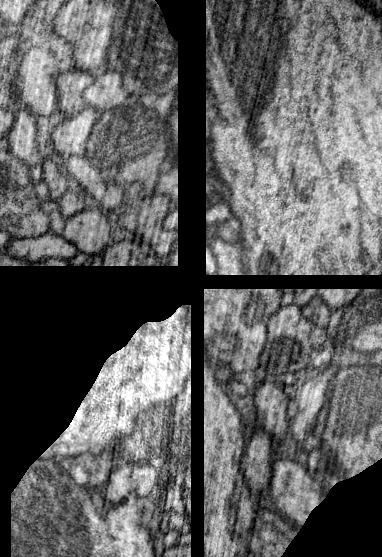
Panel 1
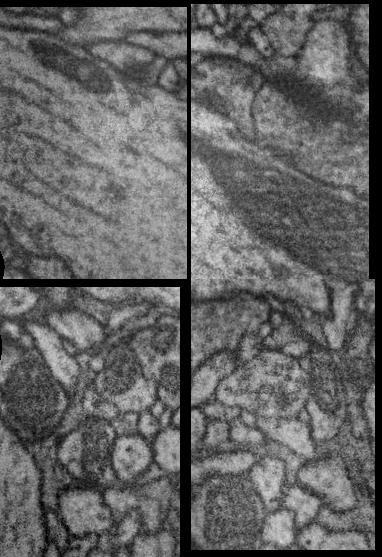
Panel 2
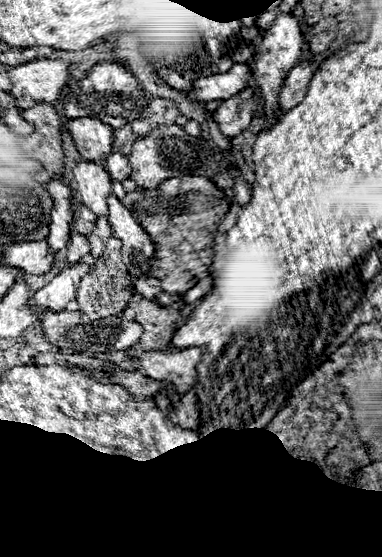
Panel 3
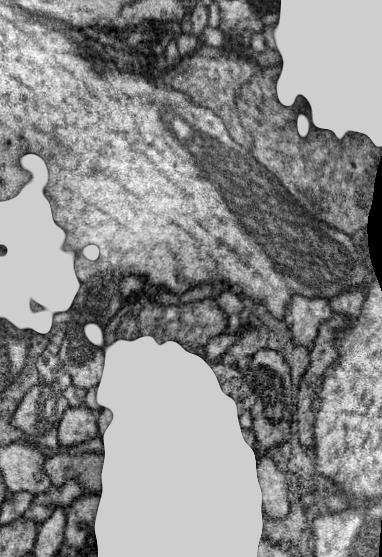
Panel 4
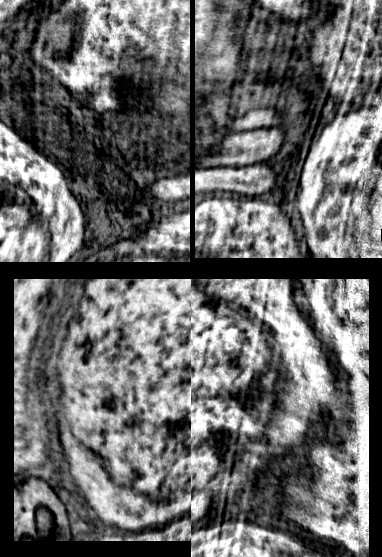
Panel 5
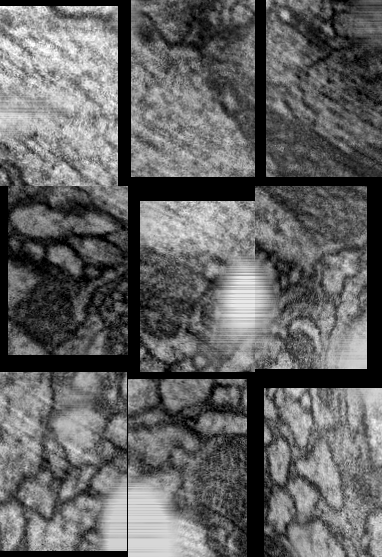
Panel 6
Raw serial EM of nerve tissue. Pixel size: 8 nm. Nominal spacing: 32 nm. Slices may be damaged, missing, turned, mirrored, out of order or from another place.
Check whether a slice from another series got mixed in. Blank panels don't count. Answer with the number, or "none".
5

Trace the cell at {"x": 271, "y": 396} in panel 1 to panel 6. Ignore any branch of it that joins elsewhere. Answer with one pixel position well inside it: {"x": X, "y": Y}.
{"x": 97, "y": 253}

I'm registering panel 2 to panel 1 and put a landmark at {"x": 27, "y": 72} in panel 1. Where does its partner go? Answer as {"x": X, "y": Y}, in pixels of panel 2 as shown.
{"x": 341, "y": 485}

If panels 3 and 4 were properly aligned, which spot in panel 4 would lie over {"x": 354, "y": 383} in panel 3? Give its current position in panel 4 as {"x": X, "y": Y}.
{"x": 290, "y": 144}

